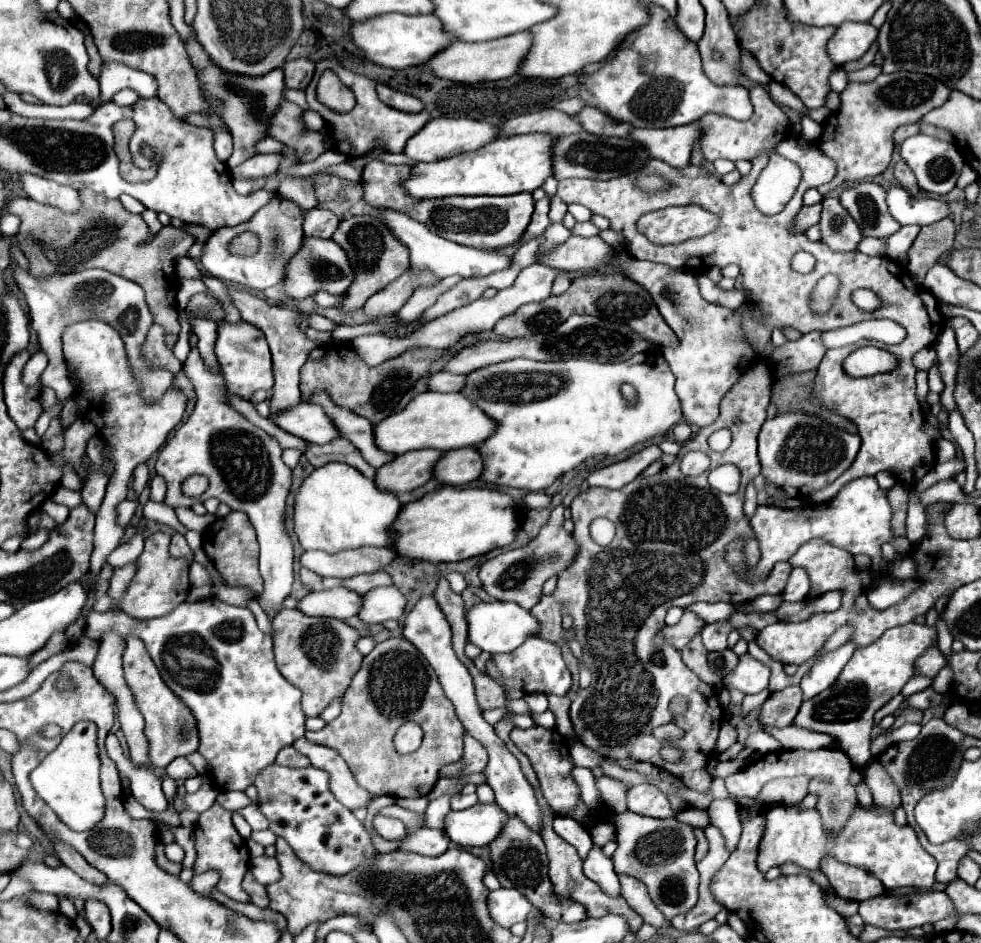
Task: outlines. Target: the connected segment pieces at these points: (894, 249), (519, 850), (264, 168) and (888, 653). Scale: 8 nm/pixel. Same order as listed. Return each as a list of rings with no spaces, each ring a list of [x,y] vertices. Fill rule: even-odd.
[[[901,226],[899,232],[895,232],[893,236],[887,238],[887,256],[897,260],[897,256],[907,254],[907,250],[913,244],[913,240],[917,238],[919,230],[921,230],[919,226]]]
[[[509,818],[503,826],[503,830],[499,832],[501,836],[497,836],[497,840],[493,840],[489,846],[491,852],[491,862],[493,862],[493,874],[499,878],[503,888],[517,888],[521,890],[521,894],[543,914],[555,920],[563,920],[563,922],[577,922],[581,918],[587,916],[587,910],[577,904],[577,902],[569,902],[569,900],[561,900],[553,894],[551,888],[551,880],[547,876],[547,856],[545,856],[545,844],[541,840],[541,834],[525,828],[525,824],[521,824],[519,820]]]
[[[255,154],[251,156],[245,164],[237,166],[231,170],[233,178],[243,178],[243,180],[257,180],[257,178],[265,178],[277,172],[281,158],[279,154]]]
[[[903,624],[889,628],[875,644],[855,650],[851,660],[845,664],[839,680],[817,694],[811,700],[803,700],[793,724],[799,728],[807,728],[813,732],[825,732],[839,738],[841,748],[849,754],[855,766],[863,768],[869,762],[871,752],[871,728],[873,714],[887,704],[895,694],[901,692],[903,684],[913,676],[913,660],[923,654],[927,646],[931,646],[937,638],[935,628],[927,628],[925,624]]]

